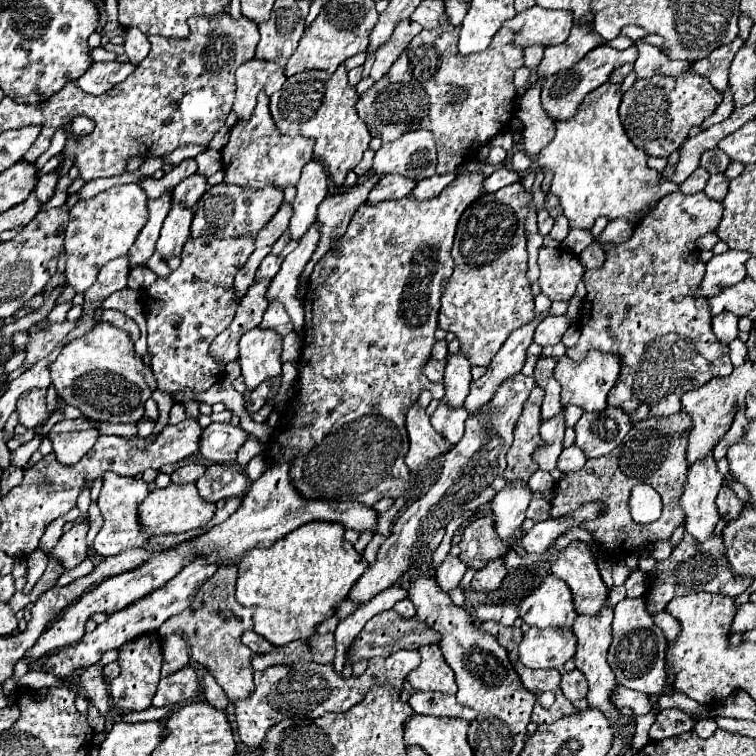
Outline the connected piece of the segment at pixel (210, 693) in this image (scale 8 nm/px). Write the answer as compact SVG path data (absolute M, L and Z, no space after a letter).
M204 669L204 673L202 673L202 687L204 687L206 699L208 699L214 707L224 709L224 707L228 705L228 699L226 699L226 695L224 695L222 687L216 683L214 675L212 675L208 669Z

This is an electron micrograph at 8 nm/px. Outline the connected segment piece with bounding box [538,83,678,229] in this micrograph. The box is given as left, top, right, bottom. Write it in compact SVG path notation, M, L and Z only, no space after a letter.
M604 83L588 93L572 119L556 121L554 139L538 154L539 167L554 173L552 193L558 195L570 225L578 229L592 229L598 217L638 223L656 201L678 191L676 183L662 181L660 173L648 167L648 155L628 139L618 117L618 89L620 85Z

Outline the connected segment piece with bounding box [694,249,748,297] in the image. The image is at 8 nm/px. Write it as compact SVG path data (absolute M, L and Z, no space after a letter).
M726 251L720 255L714 255L706 263L706 273L698 289L694 291L696 297L714 297L726 287L736 285L746 277L744 263L748 259L748 253L744 251Z

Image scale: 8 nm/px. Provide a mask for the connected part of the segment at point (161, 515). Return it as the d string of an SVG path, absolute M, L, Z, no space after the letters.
M170 483L164 489L154 489L146 497L146 501L138 507L138 515L142 515L142 523L146 525L146 529L150 529L150 535L184 533L198 527L206 527L214 517L214 513L216 513L216 505L208 503L204 497L198 495L196 483L186 483L186 485Z

